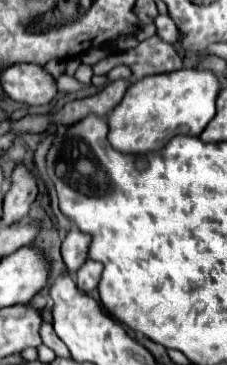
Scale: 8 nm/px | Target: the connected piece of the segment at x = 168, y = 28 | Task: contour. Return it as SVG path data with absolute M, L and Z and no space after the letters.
M158 16L158 18L154 20L154 24L156 24L156 28L158 28L158 36L160 36L160 38L164 38L166 42L172 42L174 46L180 44L180 32L176 30L174 22L172 22L168 16Z

